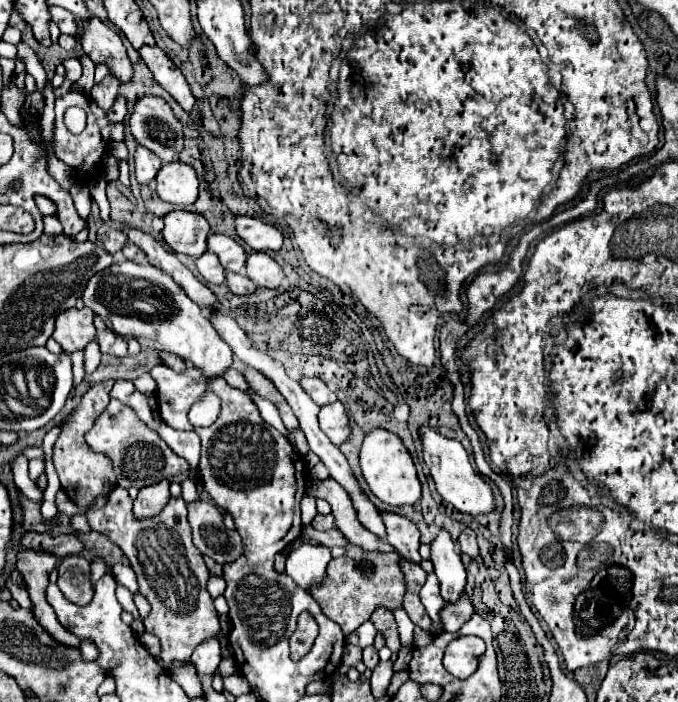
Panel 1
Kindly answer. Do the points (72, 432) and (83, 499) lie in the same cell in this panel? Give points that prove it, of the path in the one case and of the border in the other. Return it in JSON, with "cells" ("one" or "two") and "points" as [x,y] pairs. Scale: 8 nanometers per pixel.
{"cells":"one","points":[[78,466]]}

